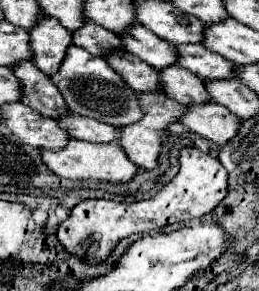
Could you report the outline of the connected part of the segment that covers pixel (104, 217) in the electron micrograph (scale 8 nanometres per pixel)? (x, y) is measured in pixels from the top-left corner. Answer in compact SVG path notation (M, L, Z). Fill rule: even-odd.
M185 147L179 151L179 173L165 183L153 197L143 199L143 201L135 201L135 203L119 203L113 199L85 199L81 203L77 203L69 217L59 225L57 229L57 239L63 243L63 247L71 253L77 253L79 257L87 259L87 261L103 261L109 257L109 253L115 249L115 243L131 233L143 233L143 231L155 231L167 223L177 223L177 221L187 221L187 219L195 219L201 217L209 211L213 211L219 201L225 197L227 193L227 169L221 165L221 161L217 161L211 153L203 153L199 147Z

